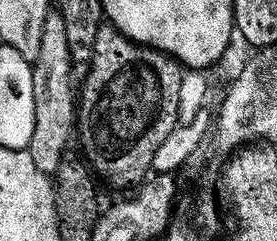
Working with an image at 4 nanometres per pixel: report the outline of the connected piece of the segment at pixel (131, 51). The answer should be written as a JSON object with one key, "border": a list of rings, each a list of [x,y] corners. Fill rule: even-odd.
{"border":[[[104,22],[97,30],[97,42],[93,42],[91,63],[85,72],[83,93],[77,96],[77,138],[79,134],[82,159],[102,183],[104,180],[115,188],[134,189],[148,179],[157,146],[179,123],[177,94],[184,69],[175,57],[138,44]]]}

